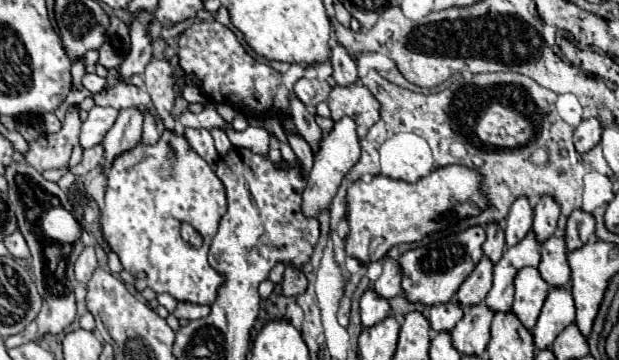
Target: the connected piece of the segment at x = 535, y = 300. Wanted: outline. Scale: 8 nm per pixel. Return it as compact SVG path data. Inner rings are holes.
M521 268L515 276L515 300L511 312L521 320L521 324L531 330L539 316L539 308L547 298L547 282L539 276L537 268Z

